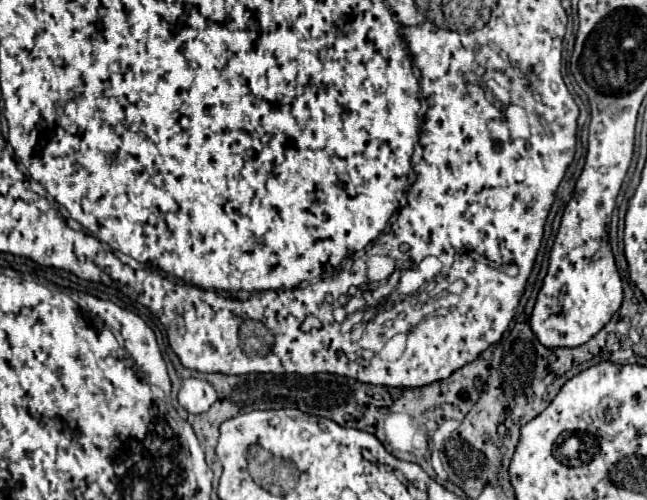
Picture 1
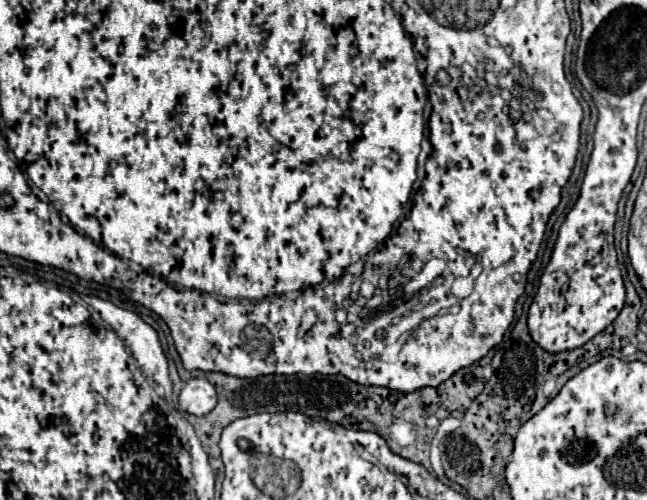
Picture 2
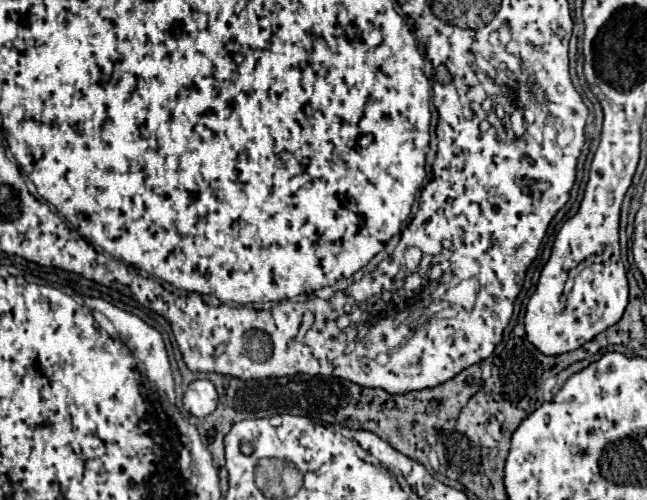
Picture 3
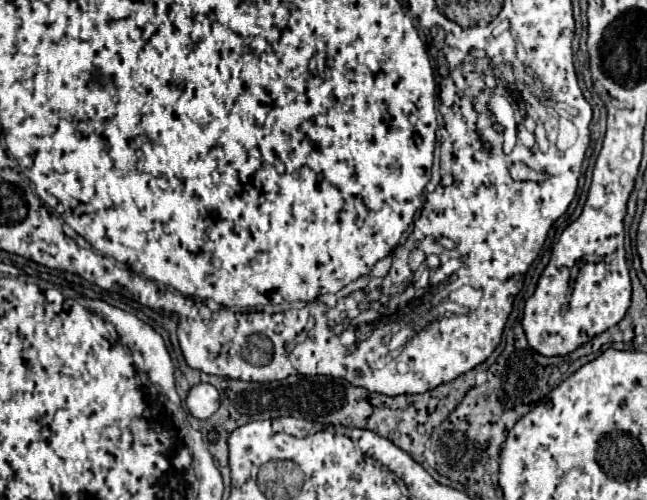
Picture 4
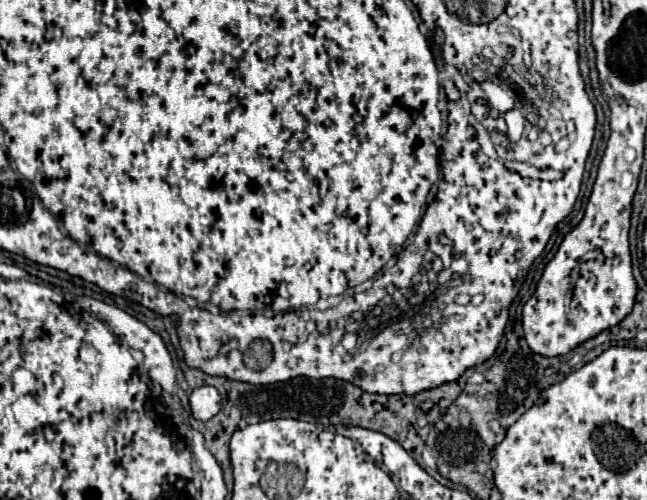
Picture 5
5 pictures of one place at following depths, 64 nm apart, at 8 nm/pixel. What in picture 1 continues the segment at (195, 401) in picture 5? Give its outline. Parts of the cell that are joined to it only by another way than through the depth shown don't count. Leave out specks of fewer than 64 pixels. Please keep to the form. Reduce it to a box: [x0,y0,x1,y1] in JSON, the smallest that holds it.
[178,378,218,414]

